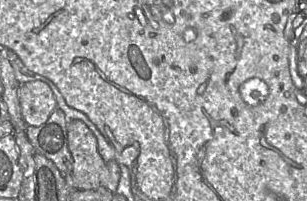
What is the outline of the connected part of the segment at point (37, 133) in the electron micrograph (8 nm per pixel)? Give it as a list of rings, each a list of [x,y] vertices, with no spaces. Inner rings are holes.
[[[56,108],[43,125],[26,127],[26,135],[35,153],[42,154],[52,161],[62,174],[71,173],[72,168],[67,124],[64,112]]]

